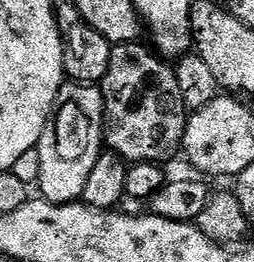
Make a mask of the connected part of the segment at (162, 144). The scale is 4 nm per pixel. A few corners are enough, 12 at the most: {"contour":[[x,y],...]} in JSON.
{"contour":[[118,43],[99,84],[103,143],[165,165],[187,112],[156,50]]}

